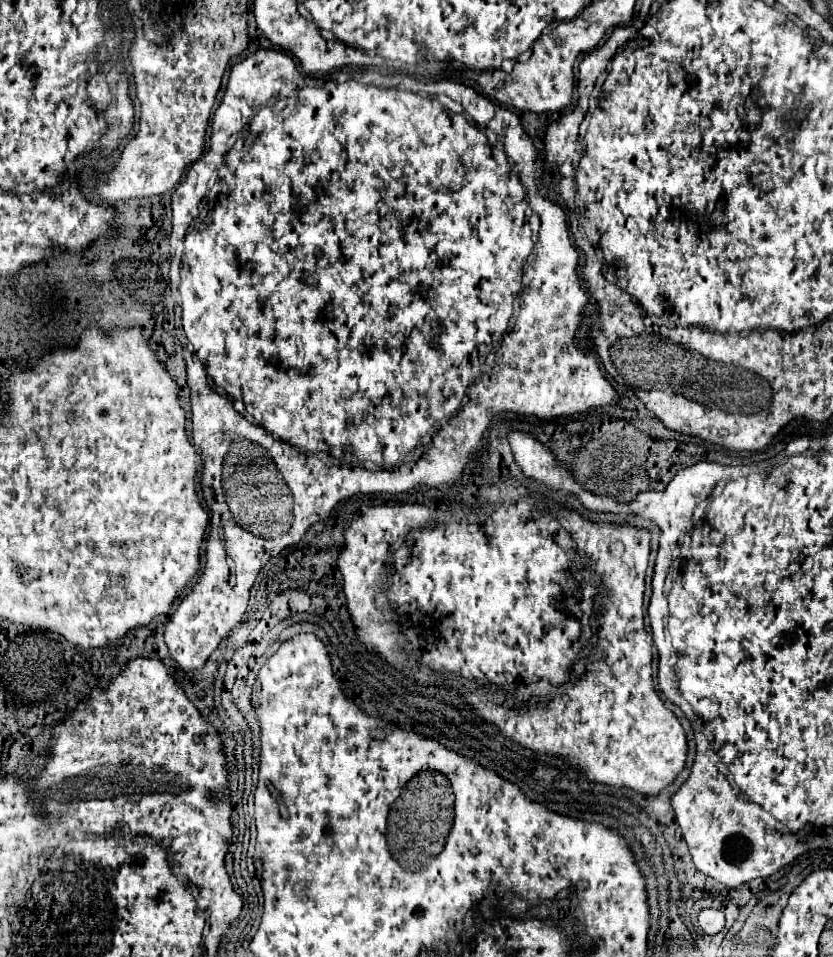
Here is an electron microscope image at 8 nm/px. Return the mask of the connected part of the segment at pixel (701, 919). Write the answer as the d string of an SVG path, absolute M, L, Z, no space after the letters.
M704 908L698 914L698 924L706 934L718 934L724 928L724 914L716 908Z

